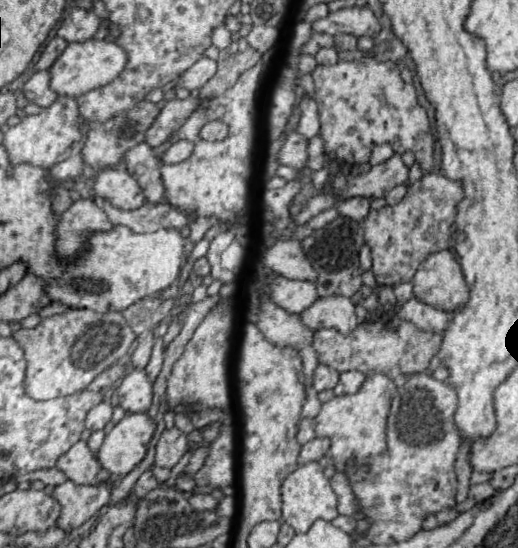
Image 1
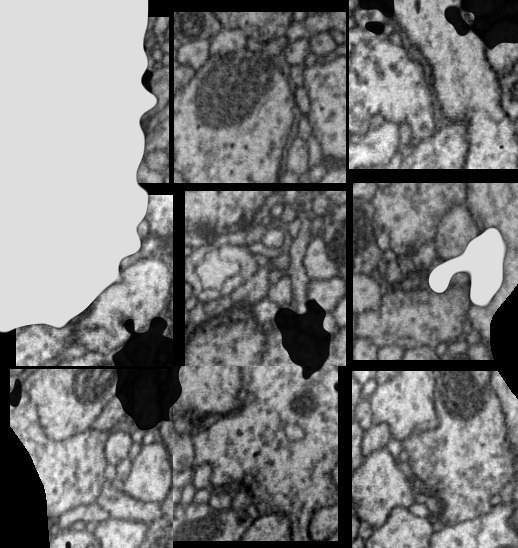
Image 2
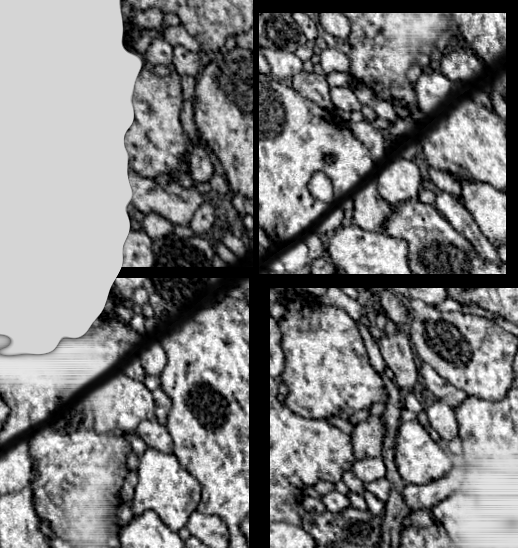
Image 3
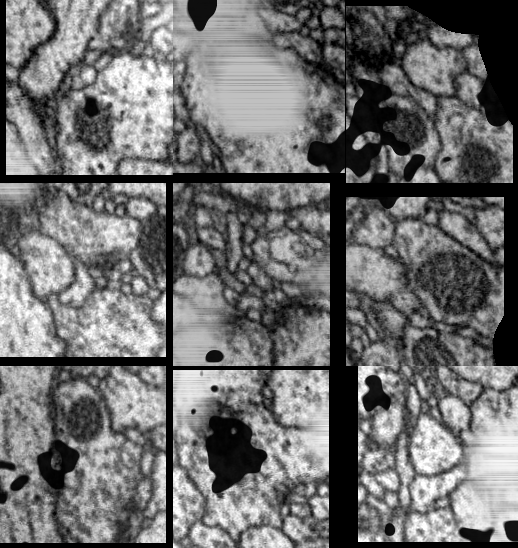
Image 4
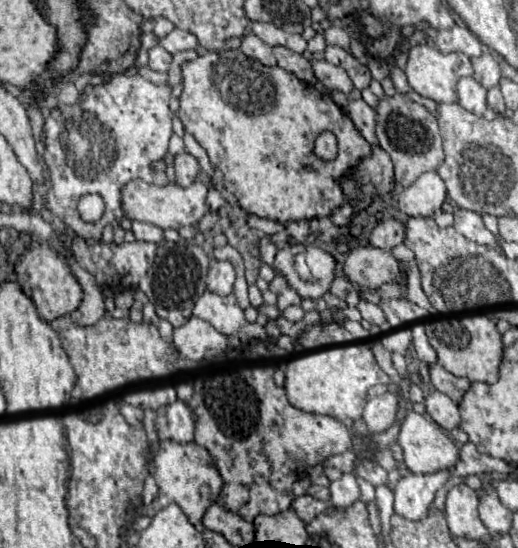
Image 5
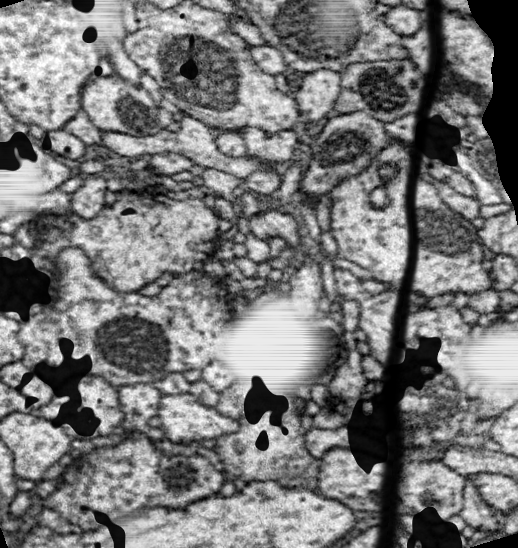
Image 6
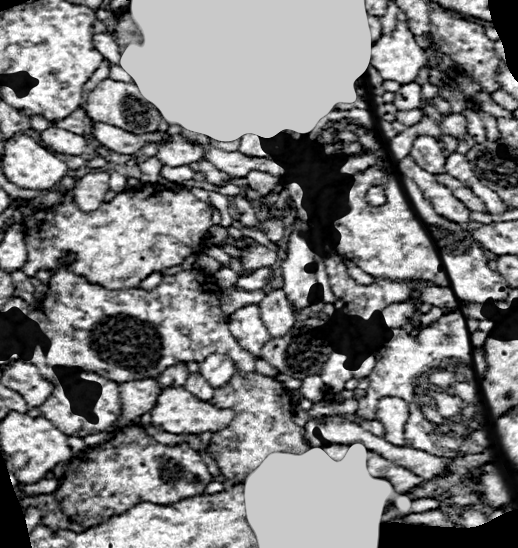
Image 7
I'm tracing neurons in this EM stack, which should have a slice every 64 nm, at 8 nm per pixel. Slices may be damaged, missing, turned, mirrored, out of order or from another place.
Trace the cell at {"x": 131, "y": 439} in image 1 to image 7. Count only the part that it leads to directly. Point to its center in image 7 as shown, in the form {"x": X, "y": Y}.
{"x": 25, "y": 161}

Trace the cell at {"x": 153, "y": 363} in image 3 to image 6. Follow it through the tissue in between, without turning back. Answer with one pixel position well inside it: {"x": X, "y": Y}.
{"x": 219, "y": 376}

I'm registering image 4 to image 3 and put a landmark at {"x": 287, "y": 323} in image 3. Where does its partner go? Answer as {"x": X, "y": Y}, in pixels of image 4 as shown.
{"x": 275, "y": 329}

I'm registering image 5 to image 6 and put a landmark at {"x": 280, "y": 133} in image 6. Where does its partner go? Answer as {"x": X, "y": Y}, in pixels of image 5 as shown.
{"x": 394, "y": 239}

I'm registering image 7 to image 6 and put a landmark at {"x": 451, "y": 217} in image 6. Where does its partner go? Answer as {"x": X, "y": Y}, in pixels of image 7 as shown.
{"x": 451, "y": 222}

